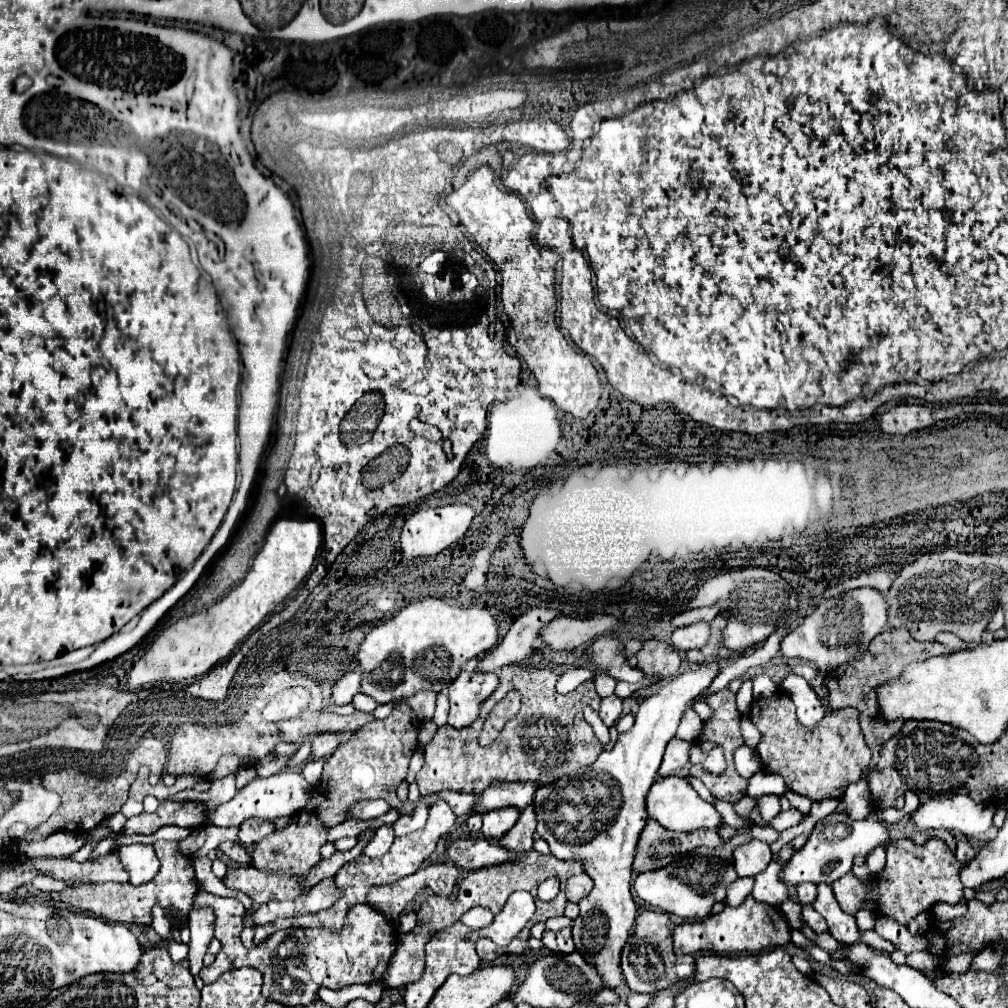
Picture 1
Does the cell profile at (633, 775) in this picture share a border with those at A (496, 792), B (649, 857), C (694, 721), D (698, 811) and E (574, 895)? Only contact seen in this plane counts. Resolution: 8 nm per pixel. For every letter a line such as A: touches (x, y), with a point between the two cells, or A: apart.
A: touches (535, 793)
B: touches (637, 844)
C: touches (680, 719)
D: touches (646, 799)
E: touches (591, 888)

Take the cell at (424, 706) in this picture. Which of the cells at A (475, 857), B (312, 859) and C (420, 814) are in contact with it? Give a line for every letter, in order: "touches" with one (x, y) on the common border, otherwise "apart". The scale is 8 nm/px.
A: apart
B: touches (412, 710)
C: apart

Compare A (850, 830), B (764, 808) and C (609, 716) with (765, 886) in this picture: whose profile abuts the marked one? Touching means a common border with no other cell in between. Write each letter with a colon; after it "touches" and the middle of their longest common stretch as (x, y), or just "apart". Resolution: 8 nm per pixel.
A: touches (781, 880)
B: apart
C: apart

